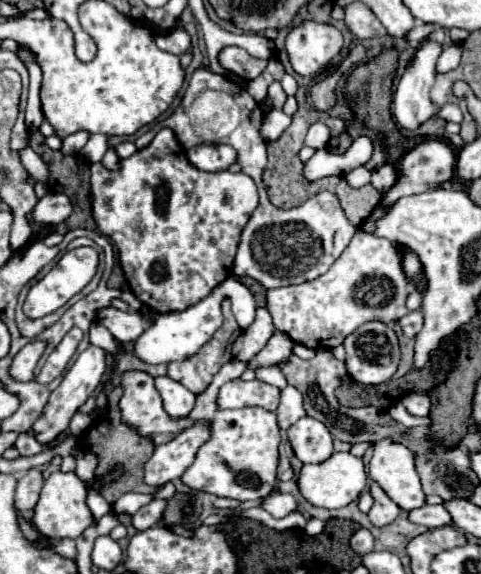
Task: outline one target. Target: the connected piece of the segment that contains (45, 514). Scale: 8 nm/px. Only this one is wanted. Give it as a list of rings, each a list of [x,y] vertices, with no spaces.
[[[62,471],[52,473],[44,481],[40,499],[34,505],[32,525],[40,535],[50,539],[64,539],[64,537],[76,539],[78,535],[82,535],[82,531],[92,525],[92,513],[86,505],[86,483],[78,479],[76,473],[62,473]]]

